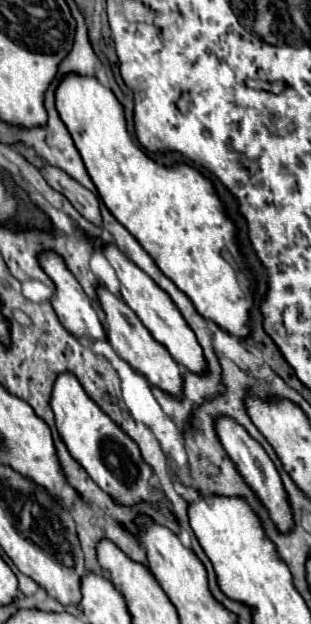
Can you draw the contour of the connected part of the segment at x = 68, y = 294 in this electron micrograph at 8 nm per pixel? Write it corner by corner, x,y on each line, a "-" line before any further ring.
47,252
41,256
41,266
43,270
51,276
51,280
55,282
55,298
53,298
53,310
57,312
59,316
59,322
75,336
75,338
91,338
91,340
107,340
107,334
105,334
105,328
89,300
89,296
83,292
81,284
75,280
75,276
67,270
65,262
61,256
53,254
53,252

